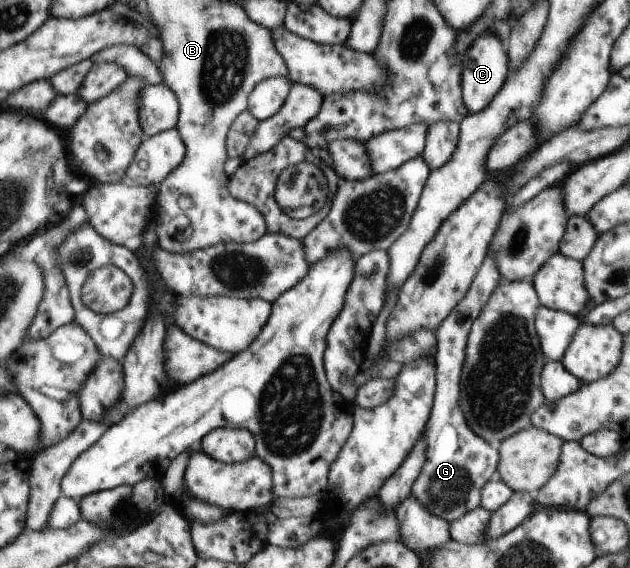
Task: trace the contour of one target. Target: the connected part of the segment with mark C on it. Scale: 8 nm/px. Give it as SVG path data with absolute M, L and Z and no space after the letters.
M488 31L474 41L474 45L466 51L466 55L462 55L460 59L461 65L461 93L465 107L468 107L468 113L475 115L478 111L482 111L484 107L490 105L490 101L494 99L494 95L498 95L498 91L502 89L504 81L506 81L506 73L508 73L508 59L506 53L498 41L495 33Z

